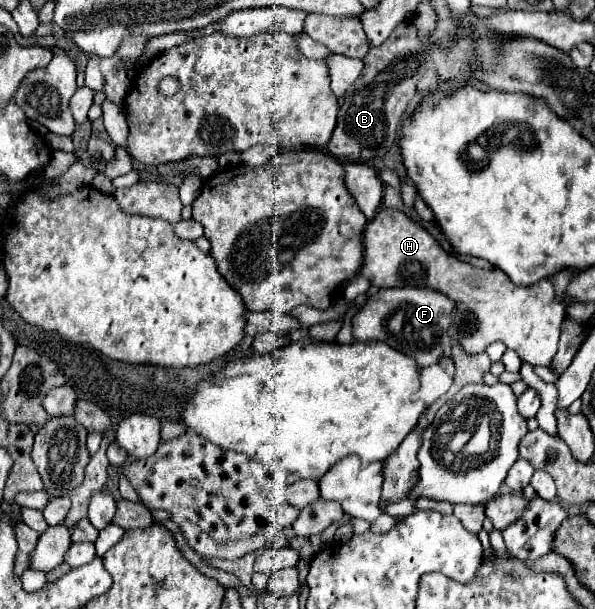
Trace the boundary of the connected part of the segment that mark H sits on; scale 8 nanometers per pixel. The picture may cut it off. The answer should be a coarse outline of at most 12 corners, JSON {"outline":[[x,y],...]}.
{"outline":[[398,209],[362,231],[360,275],[460,303],[468,353],[502,341],[550,365],[566,309],[448,255]]}

